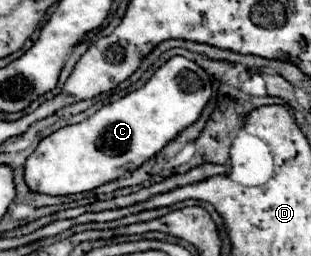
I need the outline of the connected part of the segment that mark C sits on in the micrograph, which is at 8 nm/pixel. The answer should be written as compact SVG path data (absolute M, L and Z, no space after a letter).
M176 55L144 87L116 103L104 105L86 121L62 127L44 137L26 161L24 181L32 191L48 195L82 193L114 181L126 171L138 169L180 131L196 123L210 97L212 87L206 71L194 61Z

